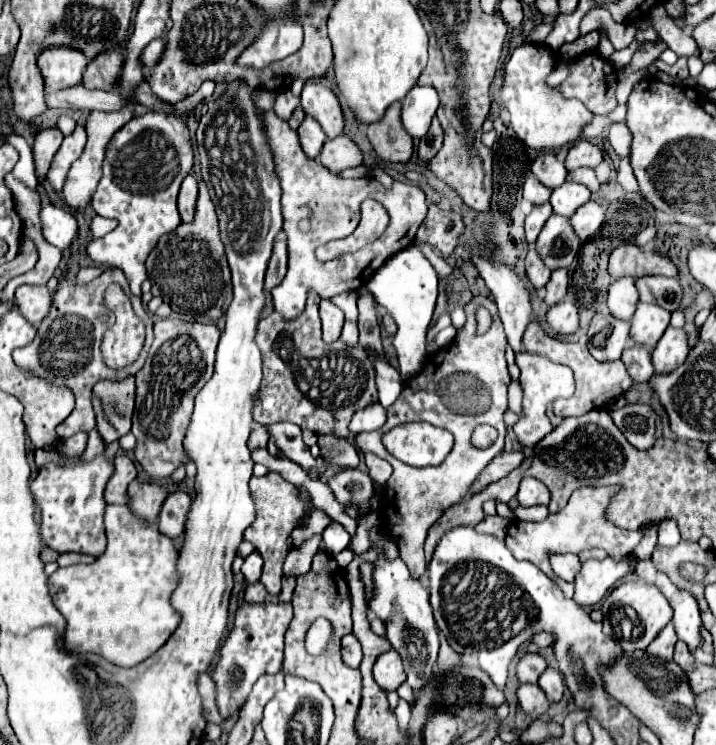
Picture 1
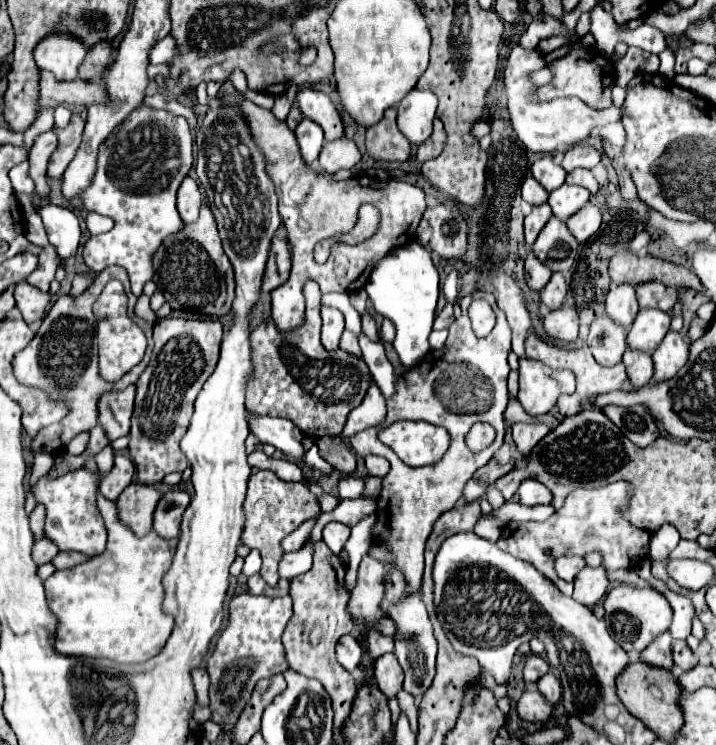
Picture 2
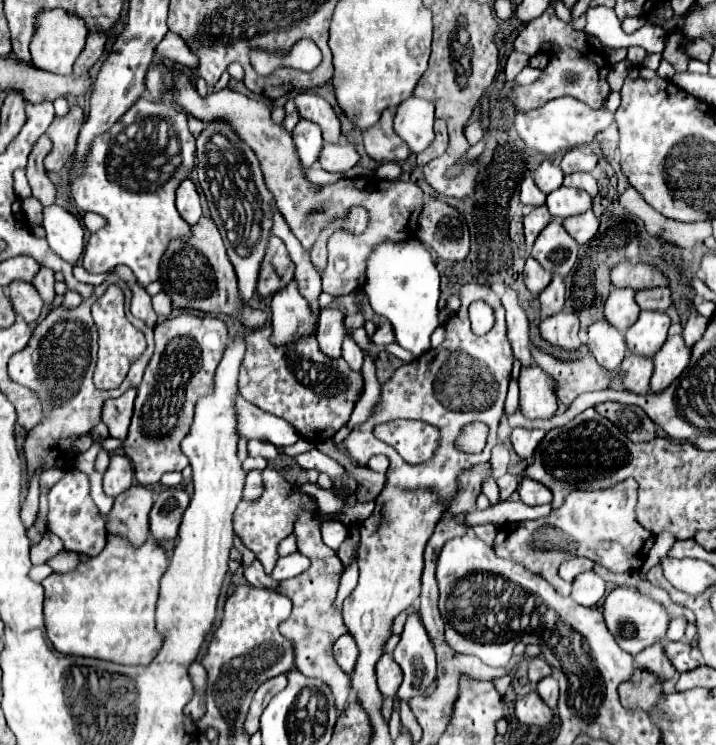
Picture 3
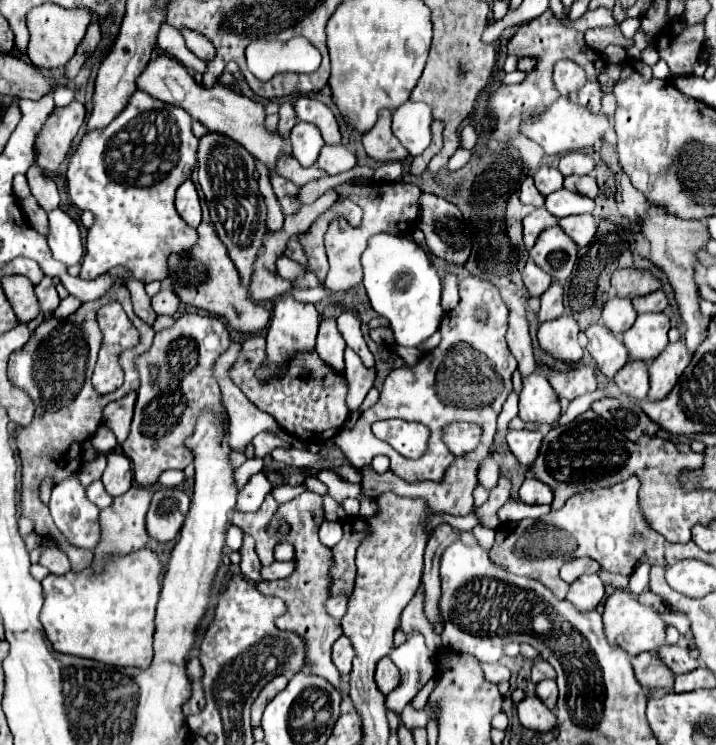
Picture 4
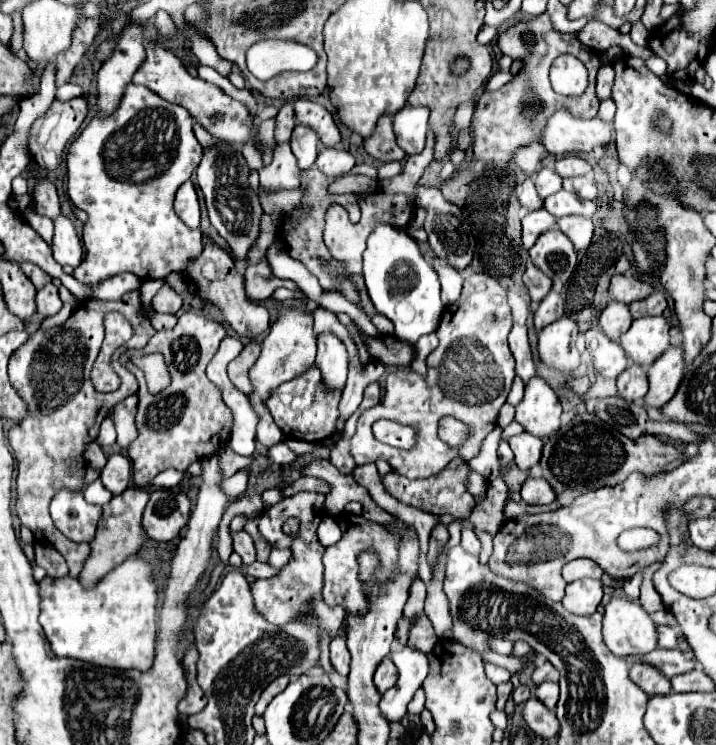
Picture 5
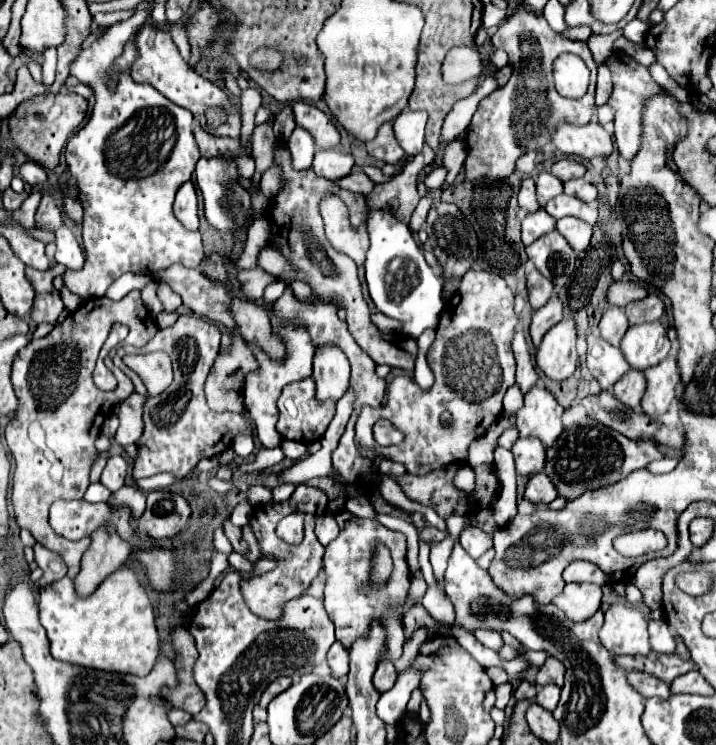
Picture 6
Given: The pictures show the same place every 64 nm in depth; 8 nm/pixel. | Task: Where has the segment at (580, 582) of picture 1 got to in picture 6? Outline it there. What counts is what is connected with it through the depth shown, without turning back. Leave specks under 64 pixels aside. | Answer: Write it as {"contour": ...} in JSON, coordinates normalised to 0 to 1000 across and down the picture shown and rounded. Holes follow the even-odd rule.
{"contour":[[[813,781],[813,784],[791,784],[785,797],[779,797],[771,811],[782,816],[793,832],[816,835],[838,816],[841,792],[832,784]]]}

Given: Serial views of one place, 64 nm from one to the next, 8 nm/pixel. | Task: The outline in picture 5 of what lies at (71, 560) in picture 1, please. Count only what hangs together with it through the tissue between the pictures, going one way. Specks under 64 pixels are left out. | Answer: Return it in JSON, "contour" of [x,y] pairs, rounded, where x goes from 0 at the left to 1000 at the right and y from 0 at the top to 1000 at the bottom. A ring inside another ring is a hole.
{"contour":[[[50,728],[47,738],[50,738],[50,757],[64,765],[67,776],[87,776],[95,770],[92,752],[78,741],[78,736],[61,728]]]}

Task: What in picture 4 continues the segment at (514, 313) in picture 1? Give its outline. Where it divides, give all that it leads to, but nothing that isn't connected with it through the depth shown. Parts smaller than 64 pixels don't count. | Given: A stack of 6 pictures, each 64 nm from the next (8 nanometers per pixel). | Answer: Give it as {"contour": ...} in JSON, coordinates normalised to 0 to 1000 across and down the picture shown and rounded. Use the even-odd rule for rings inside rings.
{"contour":[[[712,424],[709,432],[709,467],[718,475],[718,481],[723,483],[723,499],[729,505],[737,505],[749,497],[749,486],[743,478],[743,462],[740,462],[740,448],[737,448],[737,432],[726,424]]]}

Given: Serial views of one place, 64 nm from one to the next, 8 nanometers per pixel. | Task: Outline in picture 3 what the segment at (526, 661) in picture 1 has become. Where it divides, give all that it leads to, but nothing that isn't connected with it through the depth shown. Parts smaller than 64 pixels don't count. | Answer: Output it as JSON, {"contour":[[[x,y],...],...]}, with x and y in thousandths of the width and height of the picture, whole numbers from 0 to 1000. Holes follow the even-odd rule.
{"contour":[[[743,883],[740,886],[740,899],[737,899],[737,905],[740,905],[740,915],[754,915],[757,910],[763,910],[763,907],[768,907],[771,905],[771,894],[768,891],[763,891],[763,886],[760,883]]]}

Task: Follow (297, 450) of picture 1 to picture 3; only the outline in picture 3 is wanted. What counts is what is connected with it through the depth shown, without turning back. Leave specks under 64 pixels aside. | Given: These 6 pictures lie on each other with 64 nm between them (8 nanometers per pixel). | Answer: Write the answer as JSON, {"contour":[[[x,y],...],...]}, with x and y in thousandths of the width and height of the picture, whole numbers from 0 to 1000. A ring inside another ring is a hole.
{"contour":[[[335,529],[327,534],[327,542],[330,542],[327,550],[330,550],[330,569],[332,569],[335,588],[344,588],[344,591],[372,588],[388,601],[416,593],[413,577],[405,569],[399,569],[399,564],[391,564],[388,558],[380,558],[358,548],[346,537],[341,537]]]}

